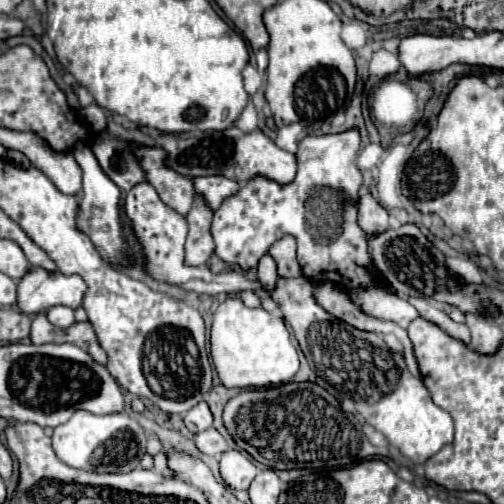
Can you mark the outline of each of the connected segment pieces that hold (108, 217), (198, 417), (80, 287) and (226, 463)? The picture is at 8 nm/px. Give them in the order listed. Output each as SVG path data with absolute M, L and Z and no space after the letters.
M78 140L74 146L74 158L80 164L84 178L82 178L82 198L80 198L80 208L78 208L78 228L88 234L92 238L92 242L96 244L98 252L110 262L110 264L128 264L126 260L126 242L122 238L122 230L120 230L120 210L118 210L118 202L120 202L120 188L110 182L110 178L102 172L98 160L94 158L92 148L84 142Z
M200 402L198 406L194 406L186 416L184 416L184 424L188 426L190 432L202 432L208 430L212 426L212 412L208 408L206 402Z
M32 268L26 278L18 282L18 306L26 314L40 314L52 306L64 304L76 310L86 296L86 282L82 276L66 276L60 270L48 272Z
M230 450L222 454L220 474L224 482L234 490L248 490L250 482L258 474L256 464L240 450Z

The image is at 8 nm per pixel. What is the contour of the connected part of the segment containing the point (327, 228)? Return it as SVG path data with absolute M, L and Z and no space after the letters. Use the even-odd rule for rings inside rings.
M358 130L330 136L306 136L298 148L298 174L294 182L282 186L256 176L214 212L210 226L214 254L226 264L250 270L256 268L256 262L266 252L262 242L276 242L284 234L292 234L298 242L298 264L306 278L342 284L364 314L378 320L392 320L398 326L408 328L418 312L406 298L378 280L368 252L368 236L356 220L358 192L362 186L362 174L356 166L356 154L360 148ZM324 188L336 190L336 200L334 196L332 200L330 196L322 196ZM314 208L322 208L326 212L326 222L320 220L318 212L314 214Z

